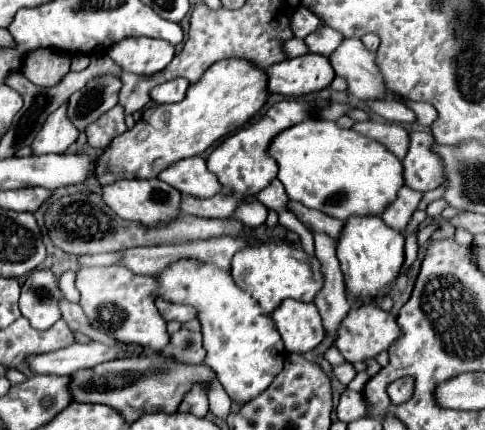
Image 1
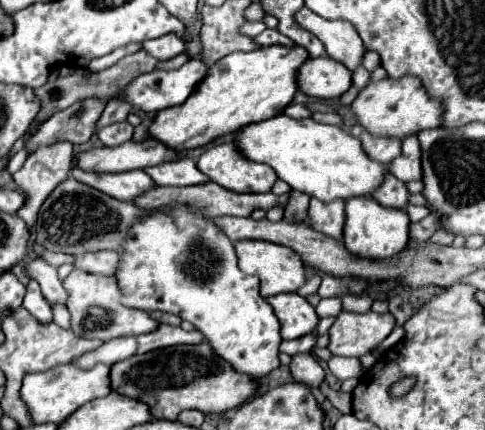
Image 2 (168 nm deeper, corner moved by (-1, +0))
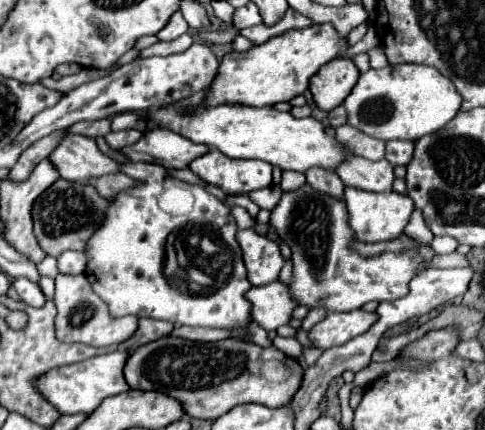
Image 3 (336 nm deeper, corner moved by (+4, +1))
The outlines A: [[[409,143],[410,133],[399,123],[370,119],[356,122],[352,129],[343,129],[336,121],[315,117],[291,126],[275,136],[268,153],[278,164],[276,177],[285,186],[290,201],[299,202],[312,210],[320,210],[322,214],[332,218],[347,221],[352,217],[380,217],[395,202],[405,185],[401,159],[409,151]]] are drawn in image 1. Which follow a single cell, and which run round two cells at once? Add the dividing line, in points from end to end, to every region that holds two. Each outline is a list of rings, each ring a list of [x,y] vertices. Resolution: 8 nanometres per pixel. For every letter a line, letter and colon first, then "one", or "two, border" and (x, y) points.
A: two, border (351, 129), (376, 139), (400, 159)

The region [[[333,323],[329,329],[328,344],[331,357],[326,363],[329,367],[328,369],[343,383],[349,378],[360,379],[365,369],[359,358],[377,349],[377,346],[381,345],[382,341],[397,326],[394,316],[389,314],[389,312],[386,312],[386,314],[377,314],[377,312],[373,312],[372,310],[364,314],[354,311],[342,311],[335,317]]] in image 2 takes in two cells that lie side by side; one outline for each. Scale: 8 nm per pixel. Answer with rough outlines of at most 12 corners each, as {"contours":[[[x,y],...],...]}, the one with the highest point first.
{"contours":[[[342,311],[331,355],[360,358],[392,333],[394,316]],[[331,355],[328,369],[343,383],[364,374],[359,358]]]}

